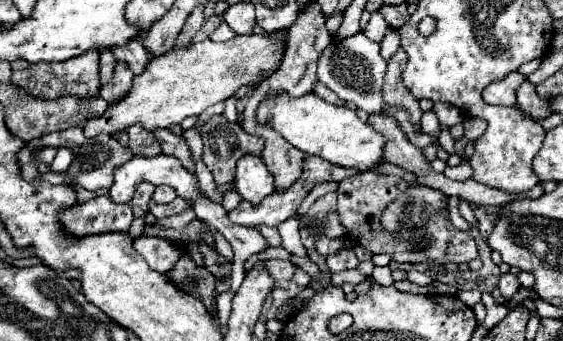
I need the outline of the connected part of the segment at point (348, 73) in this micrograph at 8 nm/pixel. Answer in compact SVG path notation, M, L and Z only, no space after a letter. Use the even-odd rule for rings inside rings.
M359 32L357 36L351 36L347 40L341 40L341 42L331 42L325 50L323 50L323 56L319 60L319 70L317 70L317 76L319 80L329 88L333 90L343 102L353 102L357 108L365 110L365 112L383 112L383 114L393 114L395 120L401 124L401 128L405 130L407 138L411 142L415 142L415 146L419 148L425 148L427 144L433 144L437 142L435 138L427 136L425 132L421 132L419 136L415 134L415 128L411 126L409 122L409 116L407 112L403 112L403 108L389 108L383 98L381 98L381 84L383 84L383 76L385 76L385 68L387 68L387 62L379 56L379 44L367 40L367 36L363 36L363 32Z

